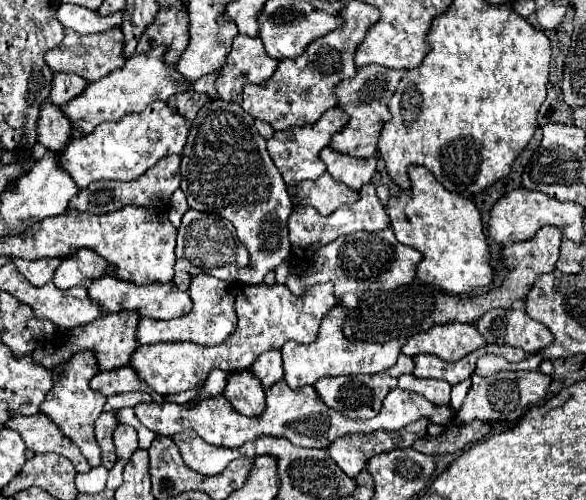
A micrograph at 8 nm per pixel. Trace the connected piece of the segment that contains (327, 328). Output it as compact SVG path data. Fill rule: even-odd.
M337 304L327 318L321 324L319 336L313 344L297 344L293 340L289 340L281 352L283 352L283 370L285 370L285 382L291 388L301 388L307 384L315 384L319 378L323 376L341 376L341 374L377 374L383 372L391 366L395 366L397 356L401 354L401 348L405 344L403 340L389 340L385 344L373 344L373 342L347 342L341 326L345 316L351 310L343 308L341 304Z

